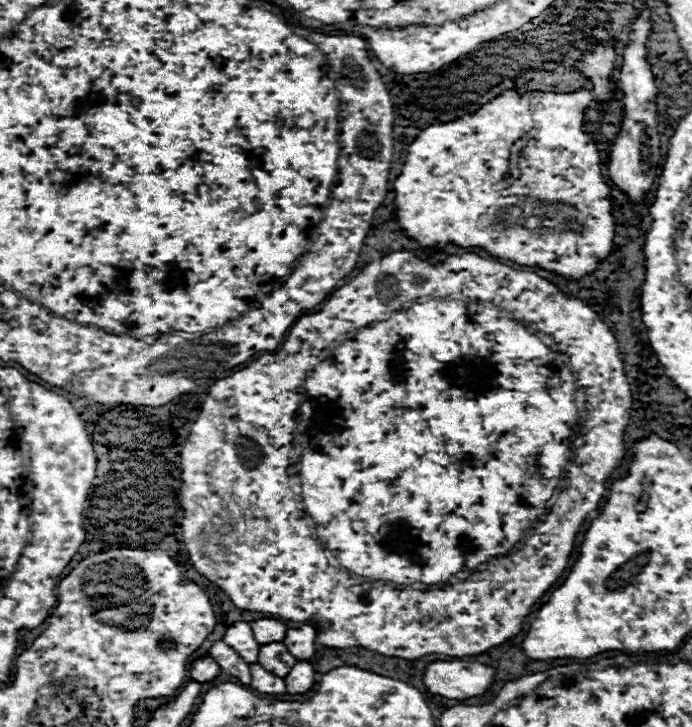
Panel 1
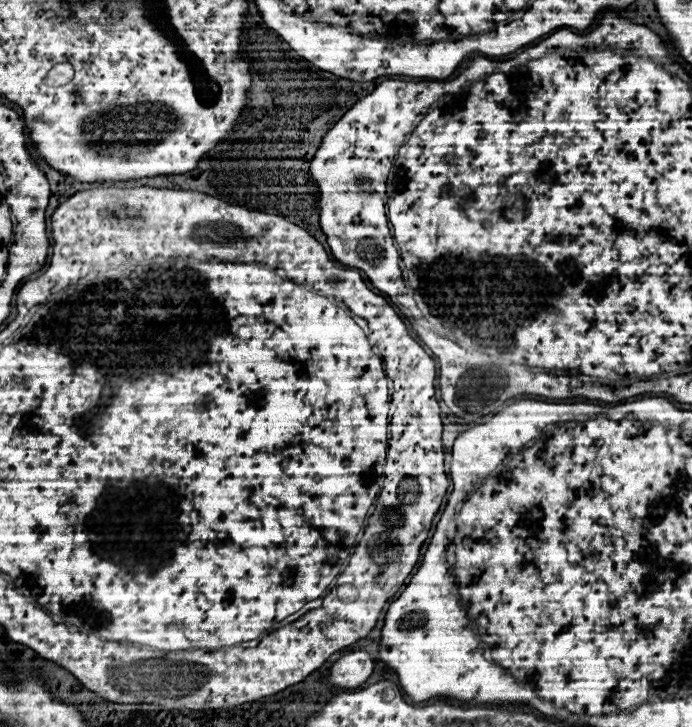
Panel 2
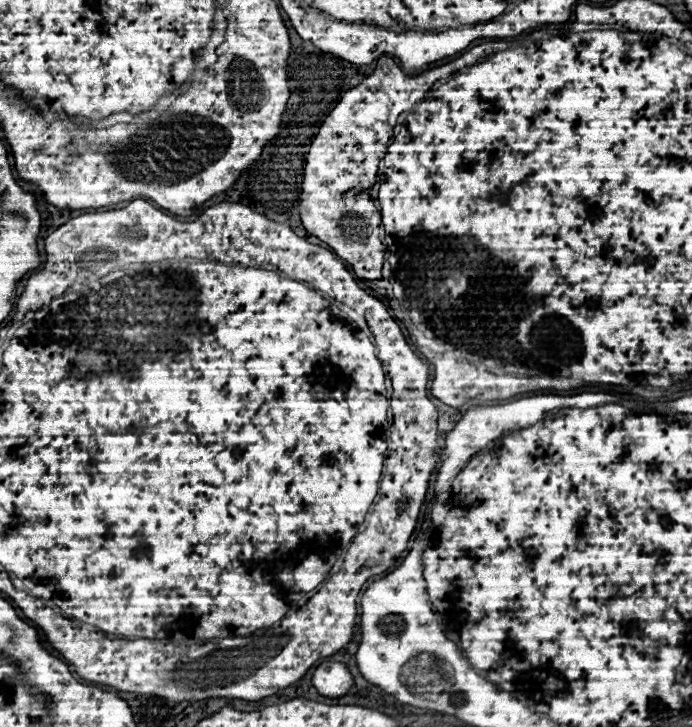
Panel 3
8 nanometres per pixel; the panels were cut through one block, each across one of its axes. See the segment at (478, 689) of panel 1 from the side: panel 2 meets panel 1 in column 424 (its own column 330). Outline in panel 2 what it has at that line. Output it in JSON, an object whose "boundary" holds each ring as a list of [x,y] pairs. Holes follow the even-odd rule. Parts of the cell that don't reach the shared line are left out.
{"boundary":[[[366,652],[344,654],[332,664],[328,684],[342,690],[354,690],[368,680],[368,676],[372,674],[372,668],[374,668],[374,662]]]}

